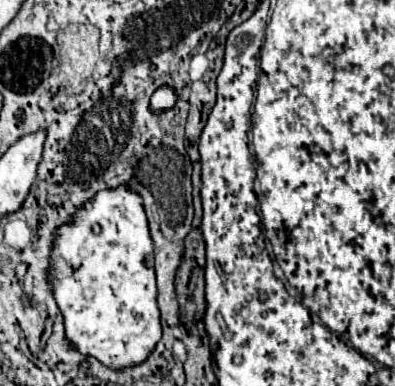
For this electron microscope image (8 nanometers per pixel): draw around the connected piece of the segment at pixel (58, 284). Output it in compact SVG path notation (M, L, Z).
M126 186L116 190L102 190L92 200L92 210L84 208L74 216L74 222L58 228L54 250L50 256L50 280L54 284L54 298L64 314L66 338L88 356L98 358L104 366L120 370L140 364L158 344L160 312L156 304L156 278L154 278L154 250L148 232L142 198Z

